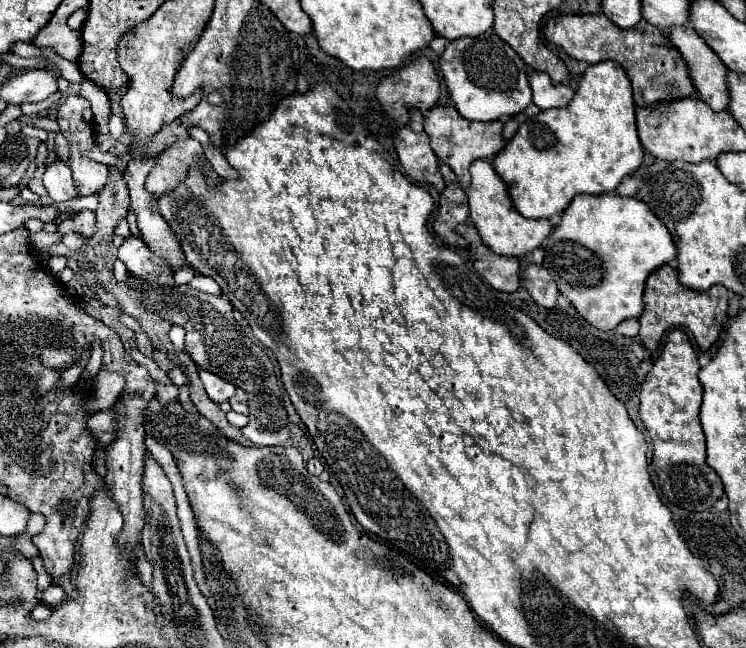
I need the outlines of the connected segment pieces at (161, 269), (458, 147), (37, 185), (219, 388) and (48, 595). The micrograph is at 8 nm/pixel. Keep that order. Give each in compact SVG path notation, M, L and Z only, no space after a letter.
M128 237L118 247L118 259L134 277L146 279L160 287L172 285L172 271L168 271L168 267L164 267L164 263L160 263L160 259L156 259L152 251L148 251L148 247L144 247L144 241L140 237Z
M450 105L450 107L432 107L424 119L424 131L430 139L430 147L434 155L450 165L450 169L456 173L458 183L462 189L468 189L470 175L468 167L476 159L492 159L496 153L504 149L504 139L502 139L502 123L500 121L490 121L490 123L476 123L462 119L462 115Z
M40 165L40 167L36 169L34 177L28 181L28 189L34 191L34 193L38 193L40 197L46 197L48 193L46 193L46 189L44 189L44 185L42 185L42 173L44 173L44 165Z
M200 371L200 379L204 383L204 389L208 393L208 397L214 401L214 403L224 403L228 401L234 393L236 393L236 387L224 379L220 379L218 375L214 373L208 373L208 371Z
M50 585L46 590L43 591L42 602L56 607L60 605L66 598L66 594L60 586Z

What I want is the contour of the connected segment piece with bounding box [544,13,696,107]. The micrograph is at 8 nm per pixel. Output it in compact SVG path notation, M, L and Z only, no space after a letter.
M560 15L548 19L544 27L544 37L562 47L570 57L586 63L600 63L600 61L616 61L624 67L626 75L632 81L634 97L640 97L642 103L656 105L656 103L670 103L676 99L684 99L696 95L694 85L690 83L690 75L686 63L680 59L680 53L668 43L664 33L644 19L634 25L632 29L620 29L606 15Z

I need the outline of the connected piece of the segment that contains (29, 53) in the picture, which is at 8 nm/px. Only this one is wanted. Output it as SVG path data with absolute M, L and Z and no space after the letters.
M24 42L15 43L12 47L12 52L24 58L39 57L43 54L42 50L38 47Z

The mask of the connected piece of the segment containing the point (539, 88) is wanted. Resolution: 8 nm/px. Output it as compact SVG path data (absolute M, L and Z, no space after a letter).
M530 71L528 83L534 93L534 105L538 105L540 109L562 107L574 95L574 91L568 85L564 85L564 83L554 85L544 71Z

